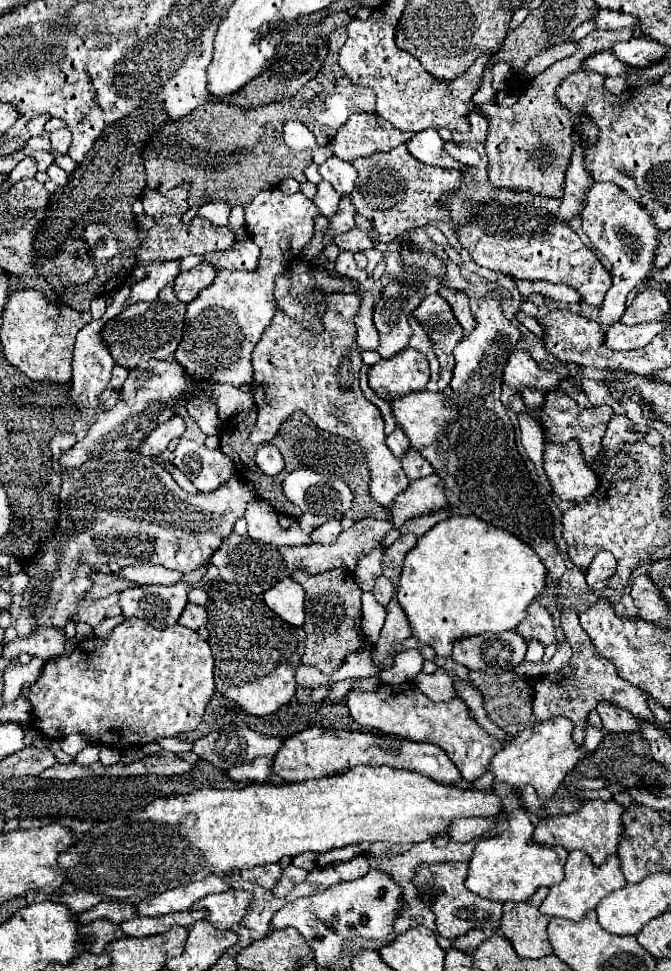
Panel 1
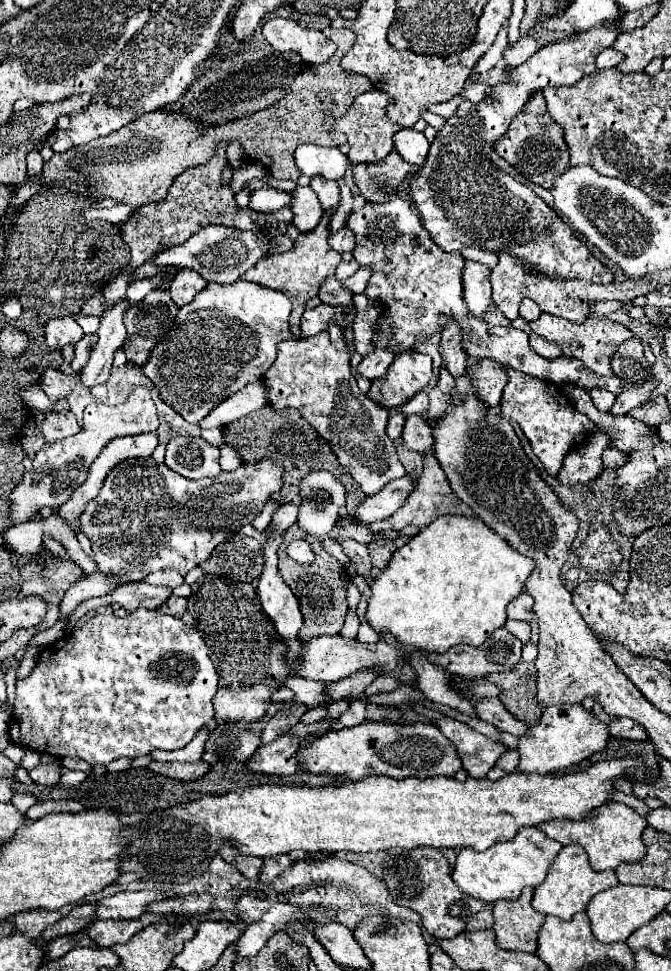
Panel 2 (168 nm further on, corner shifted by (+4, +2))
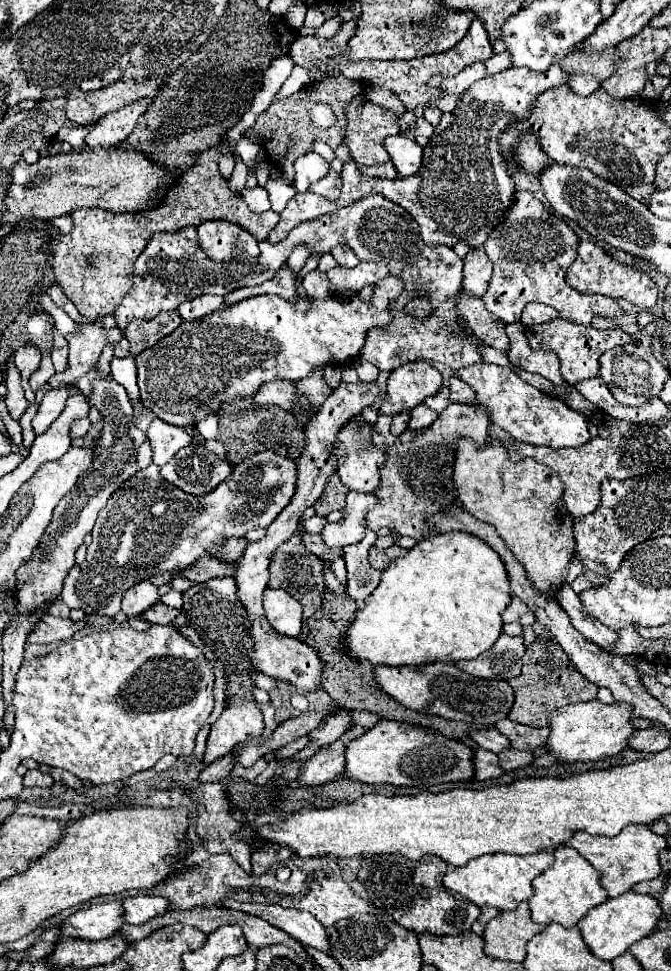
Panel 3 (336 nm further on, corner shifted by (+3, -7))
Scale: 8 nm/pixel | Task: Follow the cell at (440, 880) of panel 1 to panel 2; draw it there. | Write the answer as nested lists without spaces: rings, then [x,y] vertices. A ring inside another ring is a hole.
[[[438,848],[396,850],[390,858],[382,862],[382,866],[384,866],[382,878],[394,902],[418,912],[424,928],[438,940],[454,938],[460,932],[464,932],[468,918],[486,906],[484,900],[474,900],[454,884],[450,876],[450,864],[444,858],[442,850]]]

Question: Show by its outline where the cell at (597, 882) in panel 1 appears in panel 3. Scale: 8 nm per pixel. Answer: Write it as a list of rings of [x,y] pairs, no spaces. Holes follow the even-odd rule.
[[[567,847],[555,849],[555,863],[533,881],[533,887],[535,893],[531,897],[531,919],[543,925],[559,923],[563,927],[575,927],[589,909],[607,901],[607,891],[599,883],[599,871],[591,867],[575,849]]]

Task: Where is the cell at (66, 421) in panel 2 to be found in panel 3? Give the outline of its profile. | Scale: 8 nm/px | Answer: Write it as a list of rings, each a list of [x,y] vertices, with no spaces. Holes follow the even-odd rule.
[[[77,419],[73,425],[71,425],[71,431],[69,431],[69,437],[71,439],[77,439],[77,437],[85,437],[87,431],[91,427],[91,421],[89,419]]]

